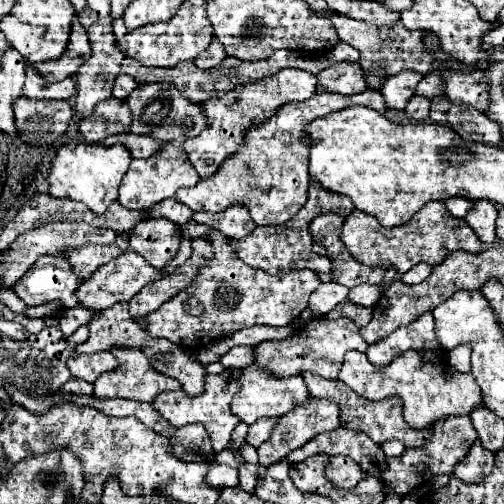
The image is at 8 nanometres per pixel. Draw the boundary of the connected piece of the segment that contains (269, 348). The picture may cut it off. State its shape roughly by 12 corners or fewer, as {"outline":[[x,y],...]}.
{"outline":[[316,319],[262,341],[254,363],[274,375],[336,379],[368,343],[352,319]]}

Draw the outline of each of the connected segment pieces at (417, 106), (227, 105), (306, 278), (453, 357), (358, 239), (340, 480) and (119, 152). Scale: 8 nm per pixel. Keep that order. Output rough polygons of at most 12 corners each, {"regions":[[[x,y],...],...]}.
{"regions":[[[414,95],[406,109],[412,121],[426,121],[430,101]],[[284,69],[200,103],[208,127],[184,143],[202,179],[244,131],[280,105],[310,99],[318,79]],[[214,231],[214,259],[146,317],[184,349],[252,325],[290,325],[314,271],[248,267]],[[458,345],[448,351],[448,365],[470,371],[470,347]],[[432,201],[384,229],[354,209],[342,243],[368,267],[406,273],[450,251],[480,253],[464,219]],[[338,455],[330,459],[326,477],[342,489],[360,483],[356,461]],[[68,141],[50,195],[102,215],[132,155],[120,143]]]}

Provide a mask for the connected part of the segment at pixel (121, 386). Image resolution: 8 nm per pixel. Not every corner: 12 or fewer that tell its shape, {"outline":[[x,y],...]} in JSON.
{"outline":[[112,347],[118,367],[94,383],[96,399],[152,403],[180,389],[134,347]]}

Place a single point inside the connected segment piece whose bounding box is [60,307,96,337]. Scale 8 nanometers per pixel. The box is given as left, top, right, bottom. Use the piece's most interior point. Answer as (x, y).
(73, 318)

